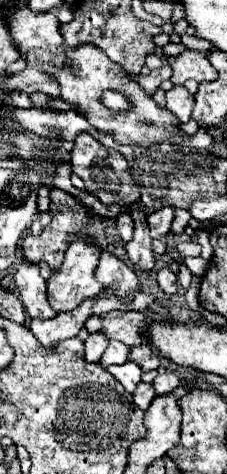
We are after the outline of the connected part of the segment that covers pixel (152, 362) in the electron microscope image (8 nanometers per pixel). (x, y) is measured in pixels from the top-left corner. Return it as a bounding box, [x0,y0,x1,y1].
[130,343,160,371]

